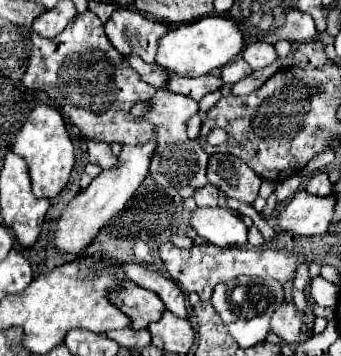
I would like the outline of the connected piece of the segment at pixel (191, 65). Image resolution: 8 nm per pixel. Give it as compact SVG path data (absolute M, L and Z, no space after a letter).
M207 16L169 30L169 34L165 34L159 42L159 52L155 60L171 74L203 76L229 64L243 50L243 44L243 34L233 20L223 16Z

